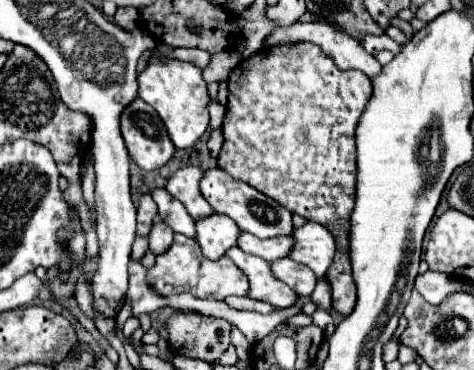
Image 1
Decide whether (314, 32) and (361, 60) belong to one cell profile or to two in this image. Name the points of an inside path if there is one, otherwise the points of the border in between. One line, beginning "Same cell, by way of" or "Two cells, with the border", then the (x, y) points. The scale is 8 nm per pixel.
Same cell, by way of (359, 59)

